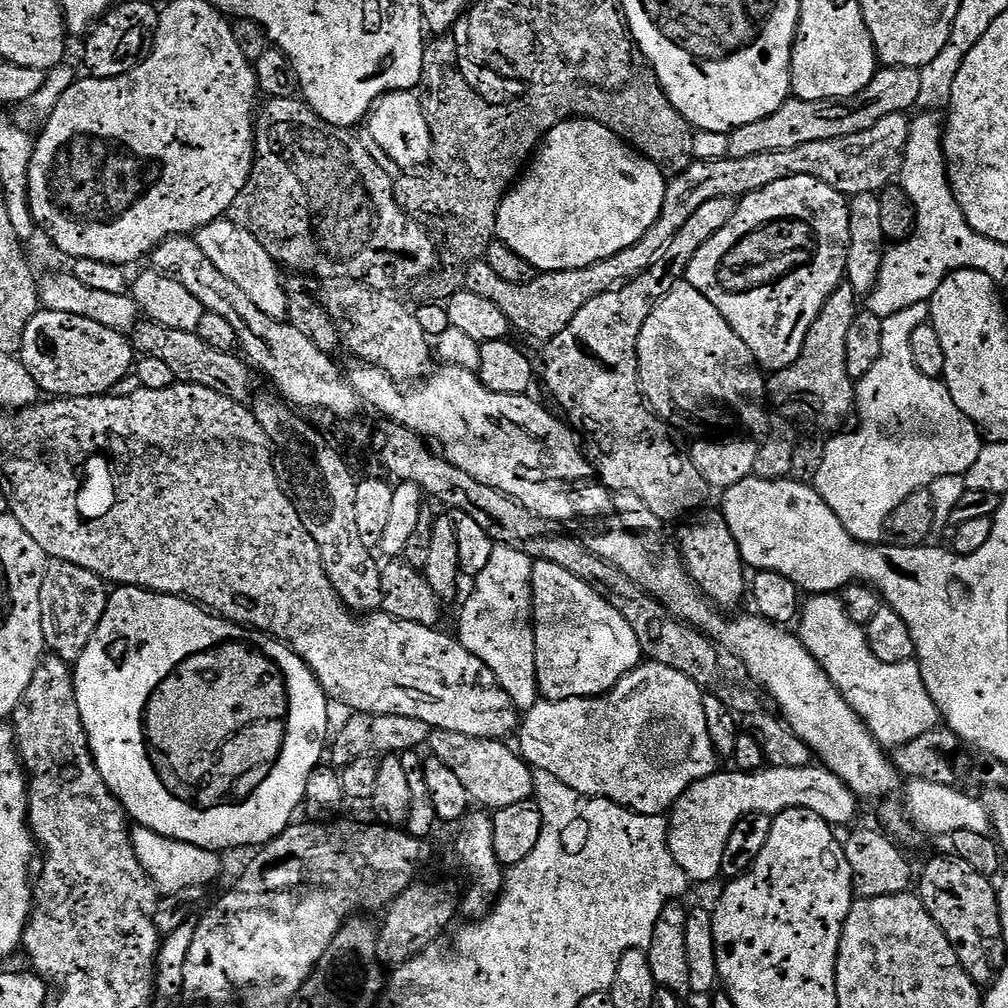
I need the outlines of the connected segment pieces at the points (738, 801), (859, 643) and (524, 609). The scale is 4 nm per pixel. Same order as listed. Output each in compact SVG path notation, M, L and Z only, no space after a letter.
M763 766L757 772L724 772L717 770L713 776L702 778L682 794L670 809L668 821L668 849L674 854L674 862L682 866L689 881L708 884L720 876L722 853L730 830L738 826L746 814L777 816L791 808L814 810L818 818L827 824L848 824L856 816L858 798L828 768L809 766L806 768L774 768Z
M816 594L812 600L803 605L798 617L798 635L800 641L810 650L810 654L820 665L822 670L838 686L838 690L846 698L846 702L852 709L864 719L864 725L872 731L879 744L885 749L891 750L902 746L906 742L914 742L914 738L922 738L922 734L933 732L941 723L942 717L939 710L934 706L934 698L926 690L926 682L922 682L920 665L916 660L902 662L901 664L891 664L890 662L880 662L874 655L874 650L870 648L868 633L861 625L852 621L850 614L844 608L843 599L836 594Z
M495 545L490 563L482 569L482 574L474 577L476 585L460 612L458 631L460 644L494 670L500 688L510 694L512 704L520 712L532 709L541 699L536 673L536 630L532 623L533 563L522 550Z

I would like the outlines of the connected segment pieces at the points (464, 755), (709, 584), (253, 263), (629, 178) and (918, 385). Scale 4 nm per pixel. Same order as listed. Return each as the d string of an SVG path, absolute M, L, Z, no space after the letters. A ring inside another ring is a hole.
M433 731L428 737L427 747L431 755L437 756L450 771L466 786L469 801L476 800L481 809L495 810L514 806L514 802L526 802L533 799L533 769L528 767L519 751L507 748L504 740L487 740L486 738L470 738L470 734L457 732Z
M703 509L693 515L682 527L678 540L680 556L685 567L700 589L711 603L724 610L732 610L748 592L748 576L746 565L741 558L741 552L726 520L723 511L719 509ZM746 573L746 576L744 574Z
M221 218L202 226L194 234L198 246L202 246L202 254L230 278L230 282L235 282L246 295L250 297L250 302L262 310L262 314L270 314L270 318L287 321L287 294L284 289L285 281L282 279L281 269L276 260L266 254L266 246L254 238L242 226L238 226L230 218Z
M583 118L564 120L544 135L538 151L531 157L530 163L525 167L518 183L505 196L502 206L498 210L496 235L503 244L510 246L510 250L522 254L522 258L526 258L526 262L530 262L540 272L578 270L599 260L610 258L622 250L626 250L626 246L634 246L634 242L638 242L638 238L642 238L642 234L646 234L646 230L650 230L650 226L654 226L654 222L664 205L667 189L666 177L658 165L652 160L647 160L643 154L637 154L621 136L612 132L609 125L601 124L599 120Z
M928 304L909 306L882 319L882 354L870 374L856 384L855 411L860 412L860 425L853 432L841 431L828 444L820 469L816 472L814 487L820 497L838 514L844 529L864 544L883 541L888 527L888 516L912 493L932 486L936 480L956 476L963 477L974 466L975 459L984 448L984 436L972 420L962 414L954 404L950 392L941 379L928 378L914 363L910 351L910 334L918 326L929 323Z

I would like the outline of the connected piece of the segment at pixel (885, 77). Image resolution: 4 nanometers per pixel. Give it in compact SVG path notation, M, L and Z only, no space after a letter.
M910 66L881 67L876 77L858 94L841 100L798 100L789 98L785 104L778 106L774 114L766 114L766 118L758 118L758 122L746 122L746 126L738 126L728 133L730 158L754 158L754 154L766 154L770 150L794 150L794 146L802 146L806 142L826 142L830 138L842 138L850 134L862 134L862 130L870 130L870 126L878 126L882 118L899 112L908 114L918 105L918 93L922 83L920 69Z

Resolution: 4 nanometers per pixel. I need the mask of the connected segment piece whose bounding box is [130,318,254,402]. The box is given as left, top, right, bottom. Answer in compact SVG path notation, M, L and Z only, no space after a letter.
M144 318L131 330L130 339L133 349L140 356L159 358L179 383L206 386L206 390L218 390L218 394L226 394L226 398L241 402L253 395L253 369L236 352L223 352L214 350L214 346L206 346L206 342L202 342L196 332L170 330L170 326L162 326L154 320Z

